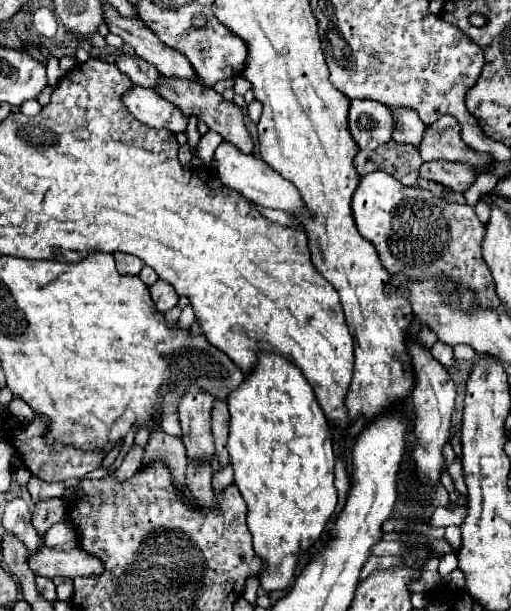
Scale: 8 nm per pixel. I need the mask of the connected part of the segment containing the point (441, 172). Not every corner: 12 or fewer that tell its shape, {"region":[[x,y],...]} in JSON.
{"region":[[426,161],[420,177],[452,191],[468,191],[474,169],[458,161]]}

